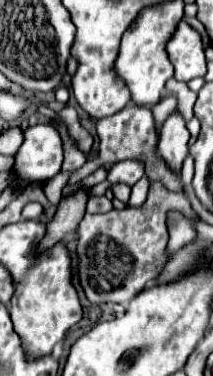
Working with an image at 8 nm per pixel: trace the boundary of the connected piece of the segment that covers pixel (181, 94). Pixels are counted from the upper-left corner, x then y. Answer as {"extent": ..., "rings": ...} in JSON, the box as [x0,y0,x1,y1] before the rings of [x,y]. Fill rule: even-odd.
{"extent":[164,79,196,121],"rings":[[[170,79],[164,87],[164,93],[172,93],[176,99],[178,99],[178,105],[176,109],[180,111],[180,115],[184,117],[184,121],[190,121],[194,115],[192,115],[192,107],[194,107],[194,101],[196,101],[196,93],[190,91],[186,87],[186,83],[180,83],[180,81],[174,81]]]}

